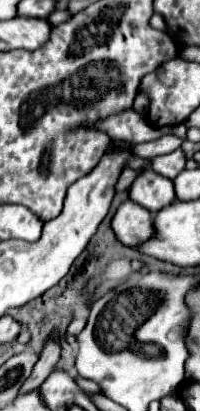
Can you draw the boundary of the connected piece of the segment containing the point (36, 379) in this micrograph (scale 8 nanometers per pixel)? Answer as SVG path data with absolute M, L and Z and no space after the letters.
M51 339L51 341L45 345L45 349L43 349L39 361L37 361L37 365L33 367L33 373L31 373L29 379L23 383L19 395L29 393L29 391L35 391L35 389L47 379L47 375L55 369L55 363L57 363L57 361L59 361L59 345L57 345L55 339Z

